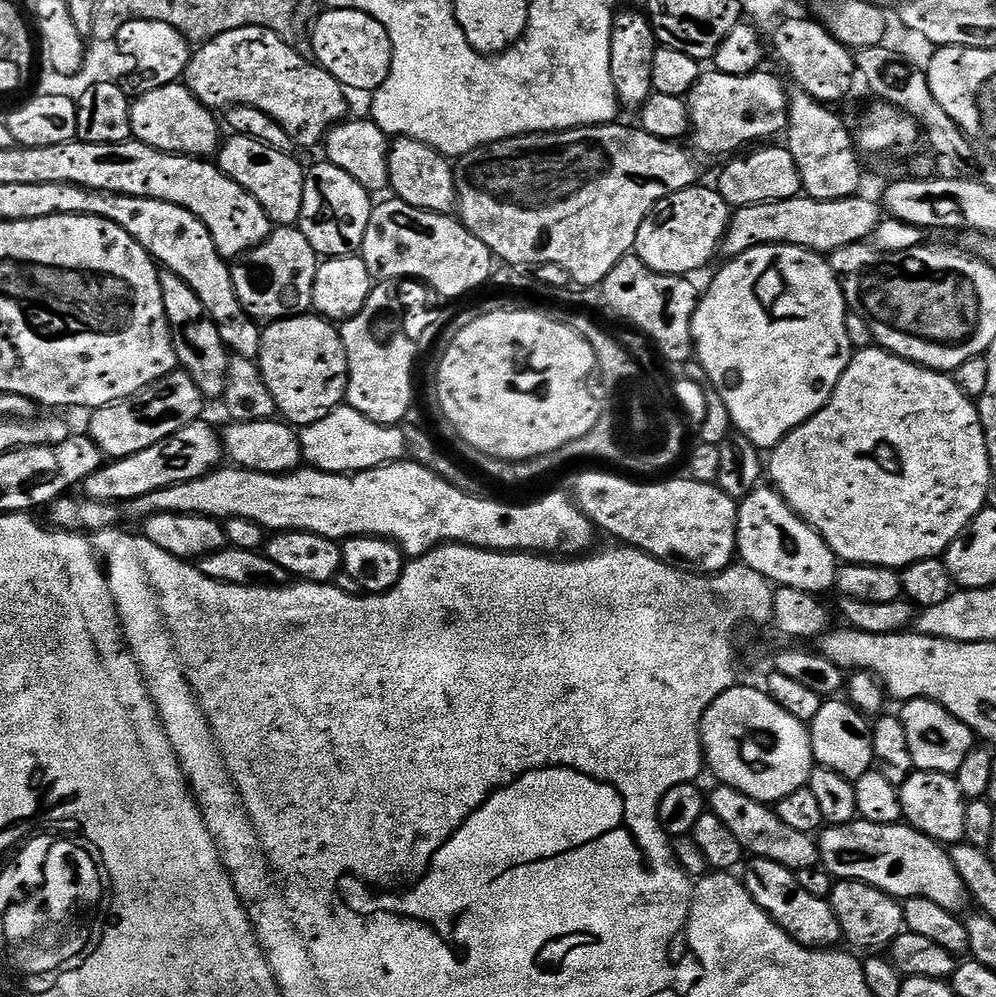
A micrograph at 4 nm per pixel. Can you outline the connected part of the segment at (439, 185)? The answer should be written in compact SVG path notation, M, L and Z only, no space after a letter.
M405 136L393 139L388 149L390 162L390 188L395 199L406 202L418 210L451 213L457 207L456 174L454 164L438 150Z

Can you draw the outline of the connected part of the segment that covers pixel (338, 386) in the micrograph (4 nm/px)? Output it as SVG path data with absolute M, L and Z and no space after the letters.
M319 314L277 320L263 329L258 357L260 373L274 394L276 411L293 426L313 424L345 403L348 355L340 328Z

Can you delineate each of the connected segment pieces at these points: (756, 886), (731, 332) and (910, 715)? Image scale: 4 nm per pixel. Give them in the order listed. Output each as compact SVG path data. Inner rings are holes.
M757 858L751 859L746 866L744 885L756 905L777 924L792 940L796 940L803 948L823 948L832 950L836 943L844 940L842 926L834 914L831 903L822 898L814 898L798 882L795 872L778 862Z
M763 244L757 248L746 250L740 256L731 257L728 265L717 274L708 288L708 293L699 297L696 313L692 319L692 347L695 359L706 370L714 390L726 402L726 410L732 419L732 427L735 431L741 432L754 446L761 450L771 450L786 438L802 422L809 420L818 410L822 410L829 398L834 394L842 374L848 368L854 355L854 349L850 342L850 334L846 334L846 318L849 314L849 306L844 301L844 291L834 274L831 263L821 253L811 252L805 248L799 248L793 244Z
M905 700L898 715L902 726L906 726L906 738L910 741L910 758L914 758L914 769L922 772L946 772L955 774L958 766L966 762L972 749L977 747L978 737L954 714L932 700Z

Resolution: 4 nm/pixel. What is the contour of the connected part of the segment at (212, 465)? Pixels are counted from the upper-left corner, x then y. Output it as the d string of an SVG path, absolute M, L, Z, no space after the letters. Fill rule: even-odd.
M201 418L190 422L190 426L182 426L178 434L170 434L170 438L162 438L162 442L154 442L154 446L146 450L138 450L138 454L105 462L97 472L84 480L83 495L90 500L120 506L146 494L154 494L154 490L202 478L207 472L221 467L225 459L224 441L221 433L215 432L206 421Z

